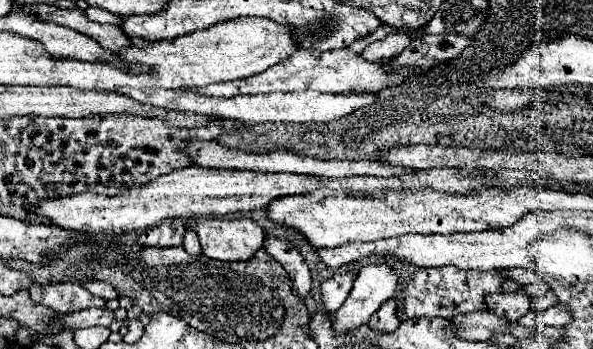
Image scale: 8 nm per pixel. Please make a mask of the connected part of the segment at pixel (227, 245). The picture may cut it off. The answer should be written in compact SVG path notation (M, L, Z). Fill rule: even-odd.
M248 216L190 218L188 226L198 234L204 254L214 260L248 260L264 240L262 228Z

